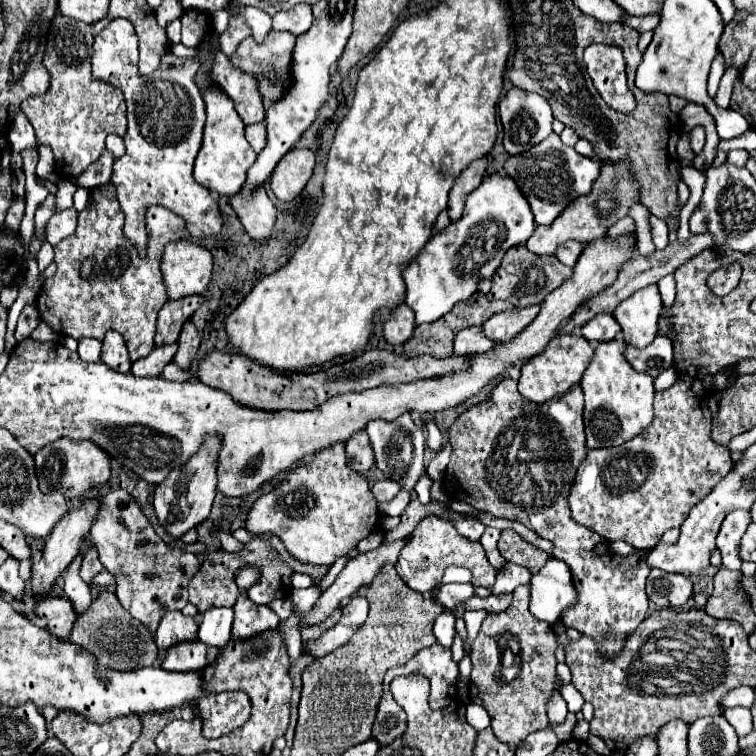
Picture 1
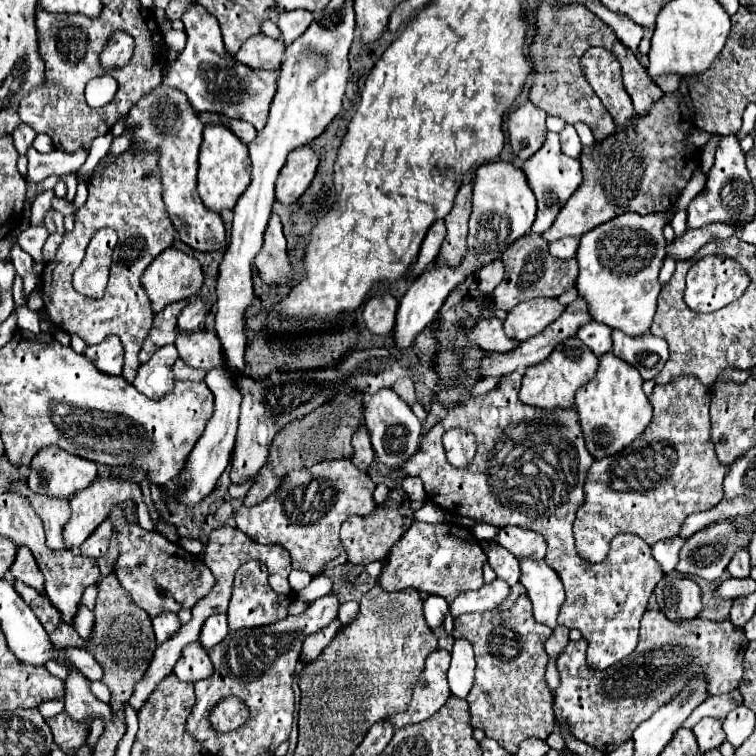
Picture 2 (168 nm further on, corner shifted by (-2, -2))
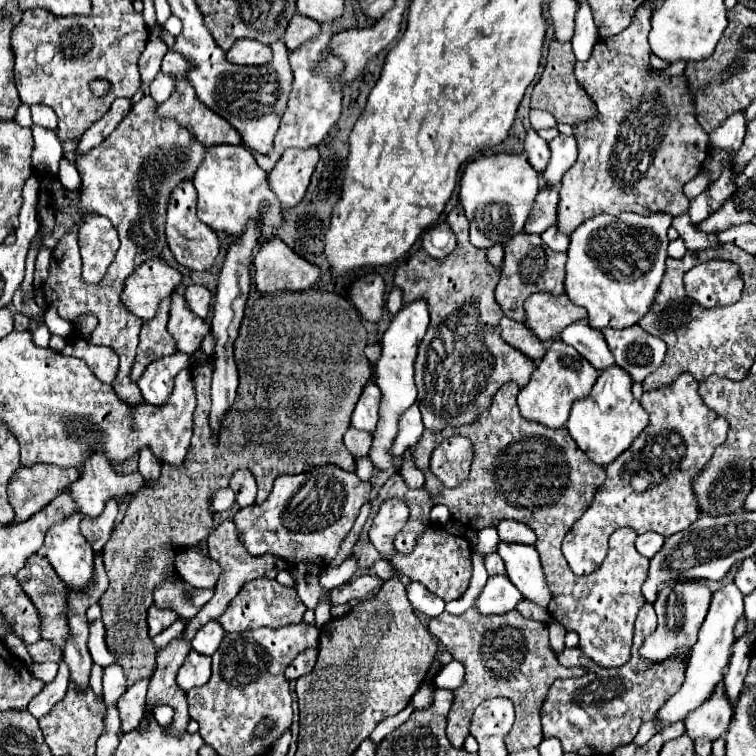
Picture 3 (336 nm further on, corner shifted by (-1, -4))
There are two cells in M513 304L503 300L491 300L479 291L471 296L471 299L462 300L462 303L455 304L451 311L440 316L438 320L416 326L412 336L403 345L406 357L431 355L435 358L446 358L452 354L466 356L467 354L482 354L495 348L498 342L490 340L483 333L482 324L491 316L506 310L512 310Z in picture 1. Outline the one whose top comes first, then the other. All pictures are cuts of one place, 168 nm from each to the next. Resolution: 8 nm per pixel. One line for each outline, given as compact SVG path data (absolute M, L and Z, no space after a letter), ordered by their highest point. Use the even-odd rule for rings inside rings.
M479 291L471 296L471 299L462 300L462 303L455 304L451 311L440 316L438 320L416 326L412 336L405 345L403 345L404 355L406 357L431 355L435 358L446 358L454 354L454 338L457 333L464 328L474 327L484 324L491 316L506 310L512 310L513 304L503 300L491 300Z
M482 325L467 327L458 332L454 338L454 354L458 356L482 354L495 348L497 343L485 336Z

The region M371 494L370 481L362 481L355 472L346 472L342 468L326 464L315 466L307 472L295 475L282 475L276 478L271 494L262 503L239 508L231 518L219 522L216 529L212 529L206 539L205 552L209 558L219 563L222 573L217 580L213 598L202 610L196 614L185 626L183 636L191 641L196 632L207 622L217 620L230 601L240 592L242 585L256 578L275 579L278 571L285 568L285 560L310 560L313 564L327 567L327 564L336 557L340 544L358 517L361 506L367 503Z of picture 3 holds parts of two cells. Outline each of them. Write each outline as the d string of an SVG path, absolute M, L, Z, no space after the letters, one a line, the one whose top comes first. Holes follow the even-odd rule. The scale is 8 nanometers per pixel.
M326 464L300 474L279 476L264 502L239 508L232 517L240 540L252 555L272 553L284 561L310 560L327 567L370 494L370 481L360 480L355 472Z
M233 517L219 522L216 529L212 529L211 533L206 539L205 552L209 555L209 558L219 563L222 569L222 573L217 580L215 588L215 594L213 598L202 610L196 614L192 619L189 619L189 623L185 626L183 636L187 637L188 641L191 641L196 635L196 632L205 626L207 622L212 620L217 620L224 611L226 607L229 606L230 601L240 592L242 585L249 582L249 580L255 580L256 578L270 578L275 579L278 571L285 568L285 562L281 557L273 555L272 553L264 553L259 556L252 555L248 552L248 549L244 547L243 541L240 540L239 532L237 530L236 523Z

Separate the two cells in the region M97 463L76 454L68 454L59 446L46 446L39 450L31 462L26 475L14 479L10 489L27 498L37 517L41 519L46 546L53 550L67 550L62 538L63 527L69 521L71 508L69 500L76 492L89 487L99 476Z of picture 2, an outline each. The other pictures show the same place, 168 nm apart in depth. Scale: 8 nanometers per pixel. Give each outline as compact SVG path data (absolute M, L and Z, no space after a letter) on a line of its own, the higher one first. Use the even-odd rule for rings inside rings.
M46 446L39 450L27 470L27 483L33 493L70 500L76 492L89 487L99 476L97 463L76 454L68 454L59 446Z
M26 475L14 479L10 483L10 489L27 498L33 511L41 519L46 546L53 550L67 550L62 538L62 531L71 514L69 500L33 493L29 489Z

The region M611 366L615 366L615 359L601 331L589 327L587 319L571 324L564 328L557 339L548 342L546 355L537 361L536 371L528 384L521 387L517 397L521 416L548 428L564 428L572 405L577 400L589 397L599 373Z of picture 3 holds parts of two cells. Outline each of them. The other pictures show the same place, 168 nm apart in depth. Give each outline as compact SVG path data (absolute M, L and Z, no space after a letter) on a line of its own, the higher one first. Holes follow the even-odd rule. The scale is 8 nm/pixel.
M587 319L564 328L558 338L575 348L599 373L615 366L612 351L605 344L601 331L589 327Z
M561 339L548 342L546 355L537 361L536 371L518 393L517 403L521 416L530 422L544 424L548 428L560 429L566 426L572 405L577 400L589 397L592 387L599 376L596 368L580 356L575 348L568 347Z

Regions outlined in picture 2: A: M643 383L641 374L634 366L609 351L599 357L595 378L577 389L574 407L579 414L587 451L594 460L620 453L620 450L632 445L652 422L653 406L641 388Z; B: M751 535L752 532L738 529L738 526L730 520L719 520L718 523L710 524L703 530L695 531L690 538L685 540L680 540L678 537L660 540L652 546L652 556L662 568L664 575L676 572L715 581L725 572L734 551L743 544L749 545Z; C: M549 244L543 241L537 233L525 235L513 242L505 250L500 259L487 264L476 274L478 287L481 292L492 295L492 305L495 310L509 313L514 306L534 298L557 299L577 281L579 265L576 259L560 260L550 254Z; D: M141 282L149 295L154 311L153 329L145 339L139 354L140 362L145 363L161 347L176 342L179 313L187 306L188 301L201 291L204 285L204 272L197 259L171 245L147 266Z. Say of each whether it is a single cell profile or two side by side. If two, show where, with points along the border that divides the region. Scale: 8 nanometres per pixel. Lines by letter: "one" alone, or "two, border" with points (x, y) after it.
A: one
B: two, border (685, 540), (679, 553), (679, 561), (675, 566), (675, 571)
C: two, border (501, 258), (503, 277), (492, 290), (492, 294)
D: two, border (188, 300), (180, 299), (173, 301), (154, 313)

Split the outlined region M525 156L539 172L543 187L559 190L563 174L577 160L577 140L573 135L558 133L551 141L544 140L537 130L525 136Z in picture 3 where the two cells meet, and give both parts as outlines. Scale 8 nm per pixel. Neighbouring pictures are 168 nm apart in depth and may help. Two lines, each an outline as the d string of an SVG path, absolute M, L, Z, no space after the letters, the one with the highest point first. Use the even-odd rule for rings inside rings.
M530 129L525 136L524 150L530 165L539 172L539 175L545 172L551 157L549 141L540 137L537 130Z
M558 133L549 141L551 157L546 171L541 174L543 187L559 190L563 174L577 160L577 140L573 135Z

